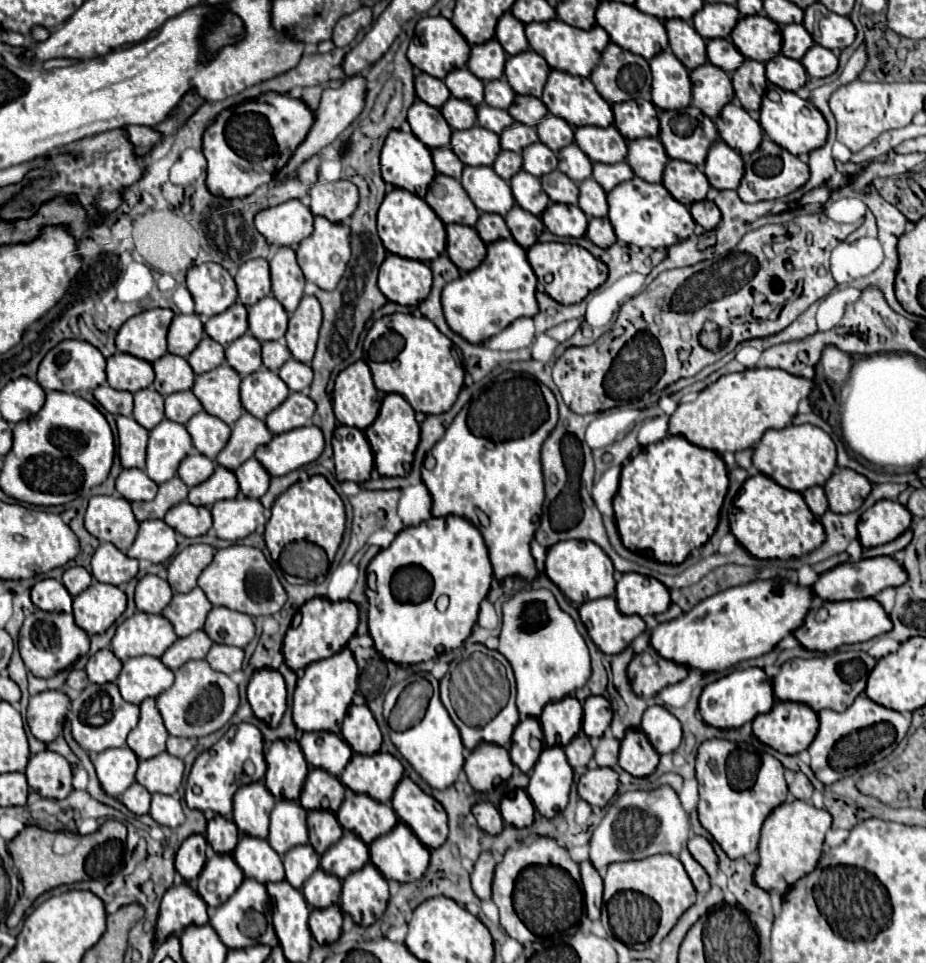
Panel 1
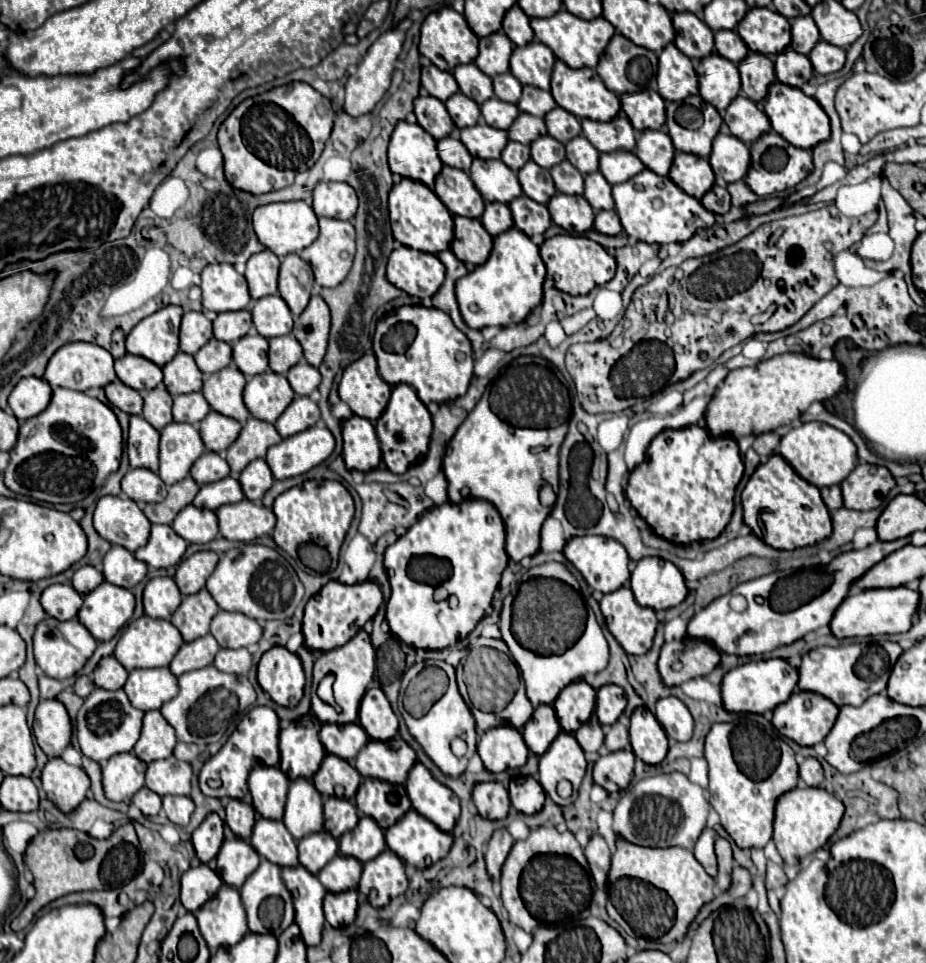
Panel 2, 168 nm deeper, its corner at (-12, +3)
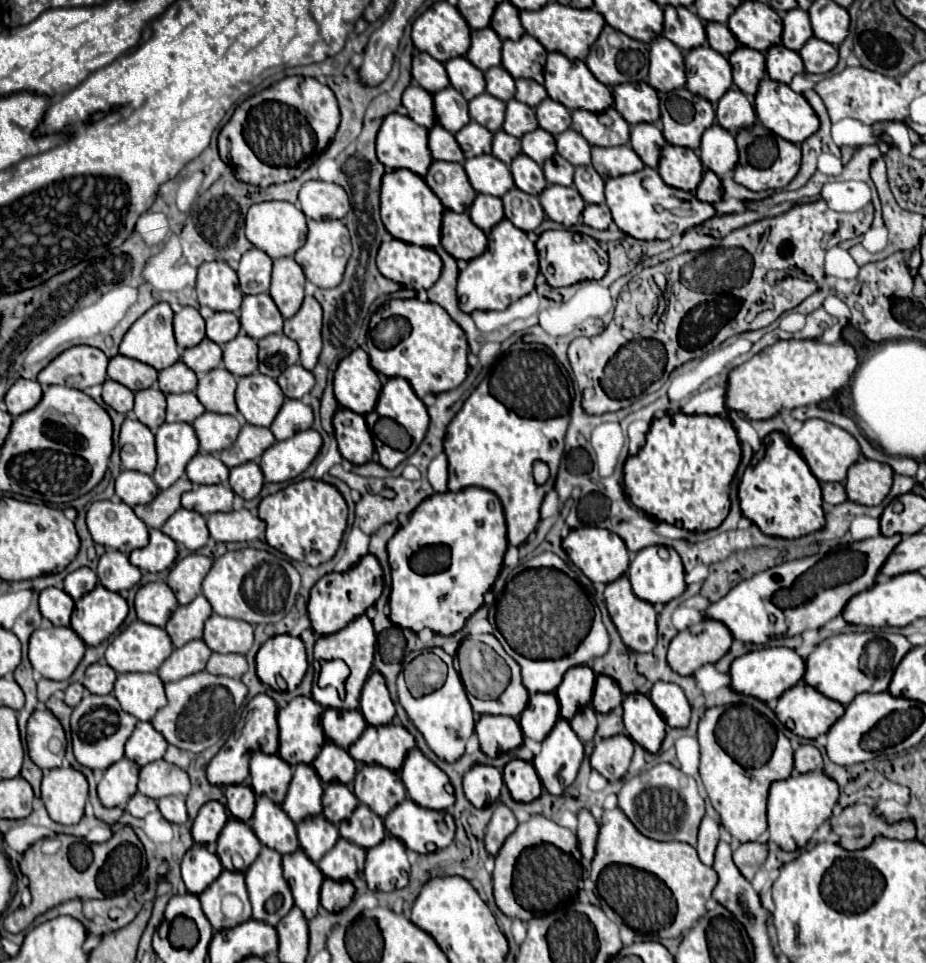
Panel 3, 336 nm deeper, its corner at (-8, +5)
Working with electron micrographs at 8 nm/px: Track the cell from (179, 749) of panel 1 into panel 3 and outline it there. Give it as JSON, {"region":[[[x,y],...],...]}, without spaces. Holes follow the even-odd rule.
{"region":[[[168,746],[166,754],[164,754],[164,760],[170,762],[170,764],[174,764],[174,766],[178,766],[178,768],[186,770],[188,764],[190,764],[190,754],[184,752],[184,750],[180,750],[180,748],[176,748],[176,746]]]}

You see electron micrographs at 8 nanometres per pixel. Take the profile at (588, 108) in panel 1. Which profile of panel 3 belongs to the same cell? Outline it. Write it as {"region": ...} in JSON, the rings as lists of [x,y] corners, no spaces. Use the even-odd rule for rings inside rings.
{"region":[[[560,52],[548,54],[548,64],[544,66],[544,88],[552,100],[564,104],[568,110],[582,108],[588,112],[604,112],[612,106],[612,90],[600,84],[582,60],[568,60]]]}

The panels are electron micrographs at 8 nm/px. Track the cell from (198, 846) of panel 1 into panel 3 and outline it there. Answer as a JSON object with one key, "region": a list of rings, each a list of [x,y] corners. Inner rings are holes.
{"region":[[[212,800],[200,808],[194,824],[192,824],[192,836],[200,844],[214,844],[222,826],[226,824],[226,806]]]}

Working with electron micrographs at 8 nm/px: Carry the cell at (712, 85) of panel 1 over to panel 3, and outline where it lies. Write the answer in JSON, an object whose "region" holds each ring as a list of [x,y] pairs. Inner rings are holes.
{"region":[[[708,44],[692,48],[684,56],[686,88],[716,104],[722,94],[732,86],[732,68],[728,58],[712,50]]]}

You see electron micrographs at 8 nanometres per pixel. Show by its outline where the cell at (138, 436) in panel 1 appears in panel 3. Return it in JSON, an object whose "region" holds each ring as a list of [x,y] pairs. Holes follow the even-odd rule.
{"region":[[[126,418],[120,430],[120,458],[124,468],[152,474],[156,468],[154,434],[138,420]]]}

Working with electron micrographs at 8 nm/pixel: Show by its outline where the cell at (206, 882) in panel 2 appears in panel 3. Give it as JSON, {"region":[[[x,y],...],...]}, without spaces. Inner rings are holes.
{"region":[[[194,844],[182,860],[182,880],[192,894],[202,894],[222,872],[220,858],[204,844]]]}

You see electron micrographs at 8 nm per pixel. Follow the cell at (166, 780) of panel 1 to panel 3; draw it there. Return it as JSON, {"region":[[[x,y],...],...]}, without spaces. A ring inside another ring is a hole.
{"region":[[[156,760],[140,770],[138,792],[148,798],[160,800],[164,796],[186,796],[188,790],[190,790],[188,774],[174,764]]]}

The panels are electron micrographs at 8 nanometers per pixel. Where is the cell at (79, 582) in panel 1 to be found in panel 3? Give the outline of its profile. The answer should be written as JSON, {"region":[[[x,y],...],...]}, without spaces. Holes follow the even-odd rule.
{"region":[[[78,568],[78,570],[70,572],[70,574],[64,578],[64,590],[66,590],[74,600],[78,600],[80,596],[88,594],[96,584],[98,584],[98,576],[96,576],[90,568]]]}

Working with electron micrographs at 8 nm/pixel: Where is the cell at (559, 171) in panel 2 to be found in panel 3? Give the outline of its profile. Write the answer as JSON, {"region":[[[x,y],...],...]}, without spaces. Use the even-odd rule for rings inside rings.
{"region":[[[560,154],[550,156],[544,162],[542,170],[544,170],[546,182],[550,182],[550,184],[562,184],[562,186],[572,186],[574,184],[574,180],[572,180],[574,166],[568,164],[568,160],[564,160]]]}

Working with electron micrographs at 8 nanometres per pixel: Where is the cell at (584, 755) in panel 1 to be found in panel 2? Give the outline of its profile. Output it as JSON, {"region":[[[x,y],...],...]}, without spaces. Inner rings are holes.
{"region":[[[592,716],[586,724],[582,724],[582,728],[574,732],[574,736],[584,752],[598,752],[600,746],[604,744],[604,732],[596,716]]]}

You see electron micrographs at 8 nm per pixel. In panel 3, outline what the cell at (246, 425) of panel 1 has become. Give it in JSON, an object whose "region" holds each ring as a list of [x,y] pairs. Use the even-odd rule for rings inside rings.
{"region":[[[244,424],[236,442],[220,452],[220,460],[228,466],[240,466],[246,462],[258,462],[264,450],[268,450],[276,442],[274,434],[268,428]]]}

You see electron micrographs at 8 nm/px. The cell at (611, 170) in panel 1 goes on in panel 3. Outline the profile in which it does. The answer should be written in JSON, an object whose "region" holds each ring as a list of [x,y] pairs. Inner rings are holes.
{"region":[[[592,146],[592,166],[604,180],[608,180],[622,174],[638,172],[646,164],[630,146],[612,146],[612,148]]]}

